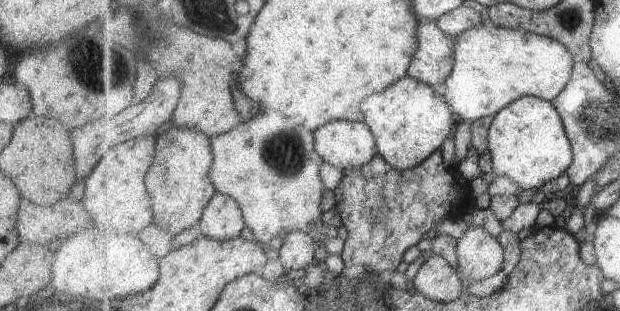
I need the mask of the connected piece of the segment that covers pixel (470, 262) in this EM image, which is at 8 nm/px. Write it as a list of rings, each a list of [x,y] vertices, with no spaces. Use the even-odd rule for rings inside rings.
[[[470,226],[459,238],[457,255],[459,258],[458,270],[466,283],[490,278],[490,276],[498,274],[502,270],[502,266],[504,266],[504,248],[498,241],[498,237],[495,238],[480,226]]]

